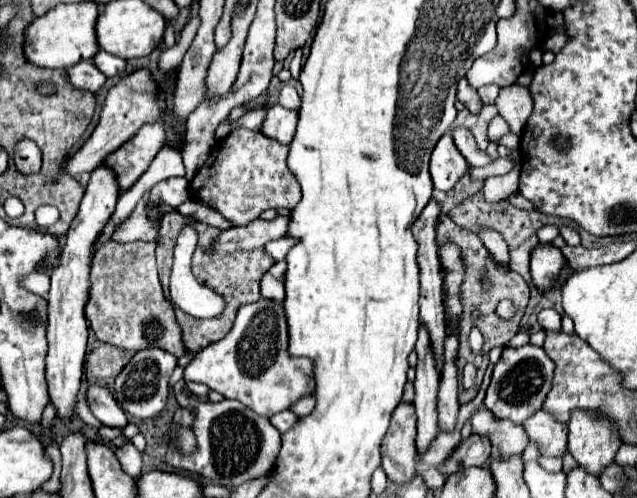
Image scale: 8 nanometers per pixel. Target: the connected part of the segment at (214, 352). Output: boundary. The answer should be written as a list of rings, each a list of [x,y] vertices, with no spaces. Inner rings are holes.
[[[261,299],[259,303],[243,305],[237,313],[233,331],[217,343],[211,343],[209,347],[195,353],[191,363],[185,367],[183,373],[185,383],[203,383],[211,387],[213,391],[221,393],[225,399],[235,399],[253,409],[255,413],[263,417],[273,417],[279,411],[289,409],[299,397],[311,395],[315,389],[313,375],[311,375],[311,361],[309,359],[289,359],[287,355],[287,321],[283,315],[283,305],[269,303]]]

